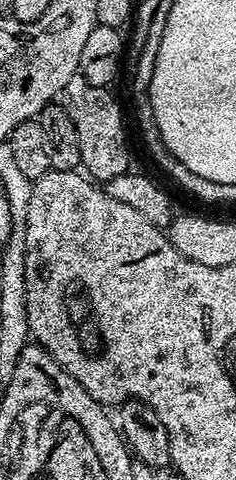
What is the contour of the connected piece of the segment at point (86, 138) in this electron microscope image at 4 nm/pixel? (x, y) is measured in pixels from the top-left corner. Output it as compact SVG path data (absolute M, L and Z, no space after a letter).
M76 76L69 80L69 84L65 84L61 95L61 102L69 120L73 120L73 128L77 128L82 169L92 179L103 184L113 180L113 176L128 173L130 166L127 165L131 162L131 150L127 147L127 130L123 127L123 114L111 92L108 87L89 84L89 80Z

